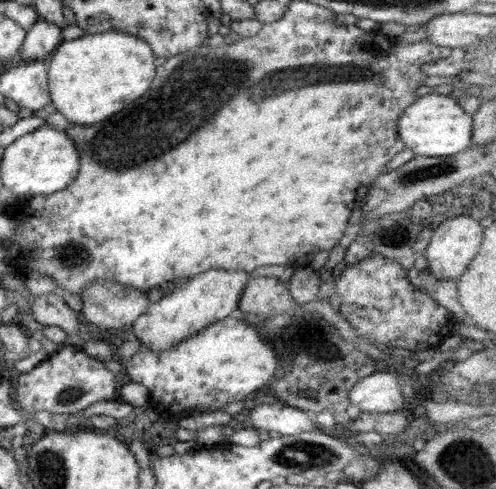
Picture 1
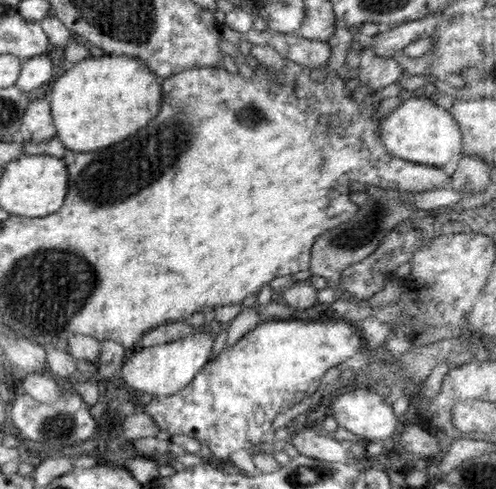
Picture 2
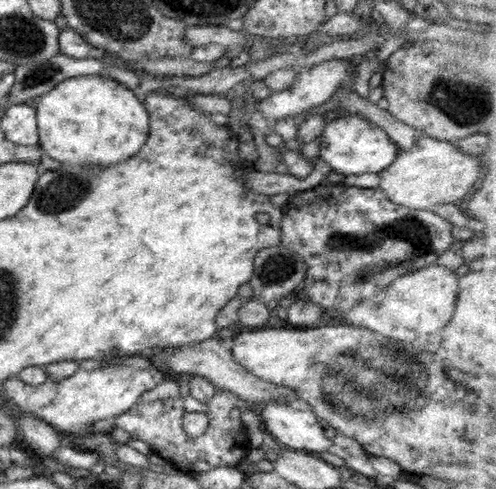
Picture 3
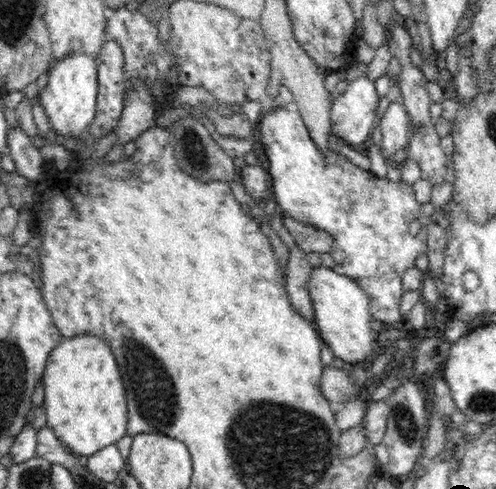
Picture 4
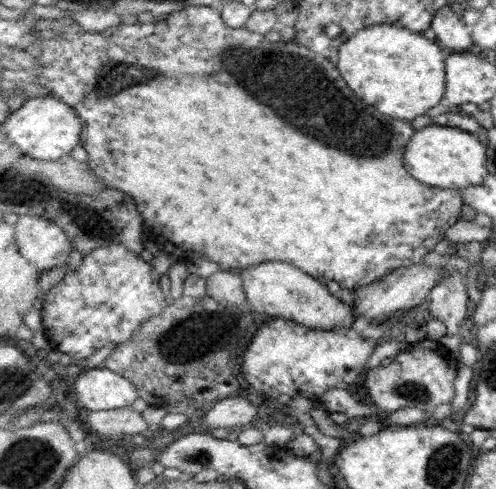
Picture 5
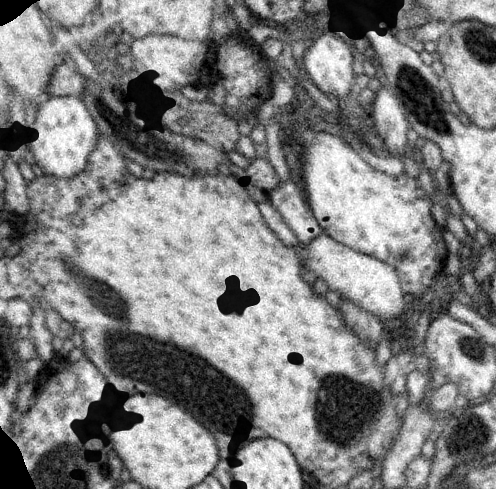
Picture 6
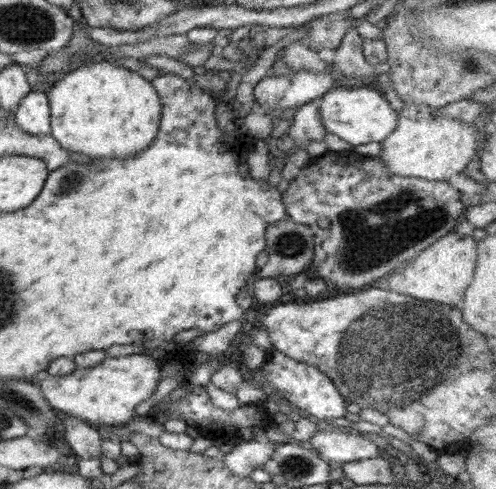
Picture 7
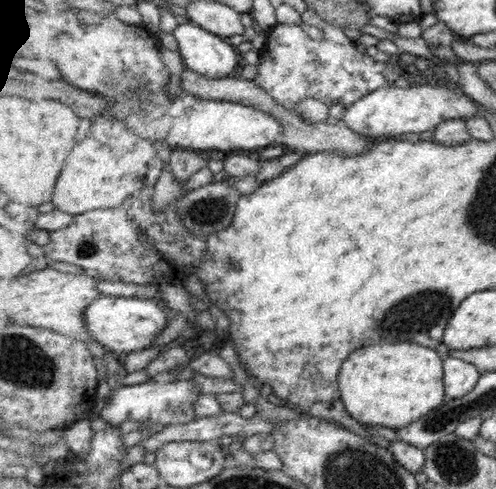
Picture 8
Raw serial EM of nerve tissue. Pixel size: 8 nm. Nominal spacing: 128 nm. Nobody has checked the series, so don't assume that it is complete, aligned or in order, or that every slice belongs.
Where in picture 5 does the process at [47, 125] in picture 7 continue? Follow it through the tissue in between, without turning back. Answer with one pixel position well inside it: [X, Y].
[469, 80]

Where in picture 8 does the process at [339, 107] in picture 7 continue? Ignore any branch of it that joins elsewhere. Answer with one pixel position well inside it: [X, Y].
[127, 325]

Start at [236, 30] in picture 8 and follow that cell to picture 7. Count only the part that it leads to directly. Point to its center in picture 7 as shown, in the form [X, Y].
[342, 448]

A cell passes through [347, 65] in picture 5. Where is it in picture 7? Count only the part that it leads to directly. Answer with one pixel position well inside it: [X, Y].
[103, 110]

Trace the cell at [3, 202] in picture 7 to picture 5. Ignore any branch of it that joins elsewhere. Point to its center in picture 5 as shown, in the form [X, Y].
[442, 157]

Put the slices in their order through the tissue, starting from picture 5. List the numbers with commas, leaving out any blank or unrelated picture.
5, 1, 6, 2, 4, 8, 3, 7

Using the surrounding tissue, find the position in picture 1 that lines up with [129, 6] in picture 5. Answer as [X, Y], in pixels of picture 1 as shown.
[366, 6]

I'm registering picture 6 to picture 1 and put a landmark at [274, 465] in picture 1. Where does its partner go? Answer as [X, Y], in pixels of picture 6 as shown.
[442, 122]

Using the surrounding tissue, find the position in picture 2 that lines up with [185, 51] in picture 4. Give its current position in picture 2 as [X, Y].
[442, 248]

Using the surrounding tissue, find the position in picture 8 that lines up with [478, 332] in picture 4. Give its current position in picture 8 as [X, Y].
[428, 0]

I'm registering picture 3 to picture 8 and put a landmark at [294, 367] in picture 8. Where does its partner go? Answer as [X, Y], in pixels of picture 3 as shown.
[193, 128]

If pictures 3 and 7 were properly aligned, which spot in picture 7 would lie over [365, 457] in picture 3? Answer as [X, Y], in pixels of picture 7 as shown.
[395, 425]

